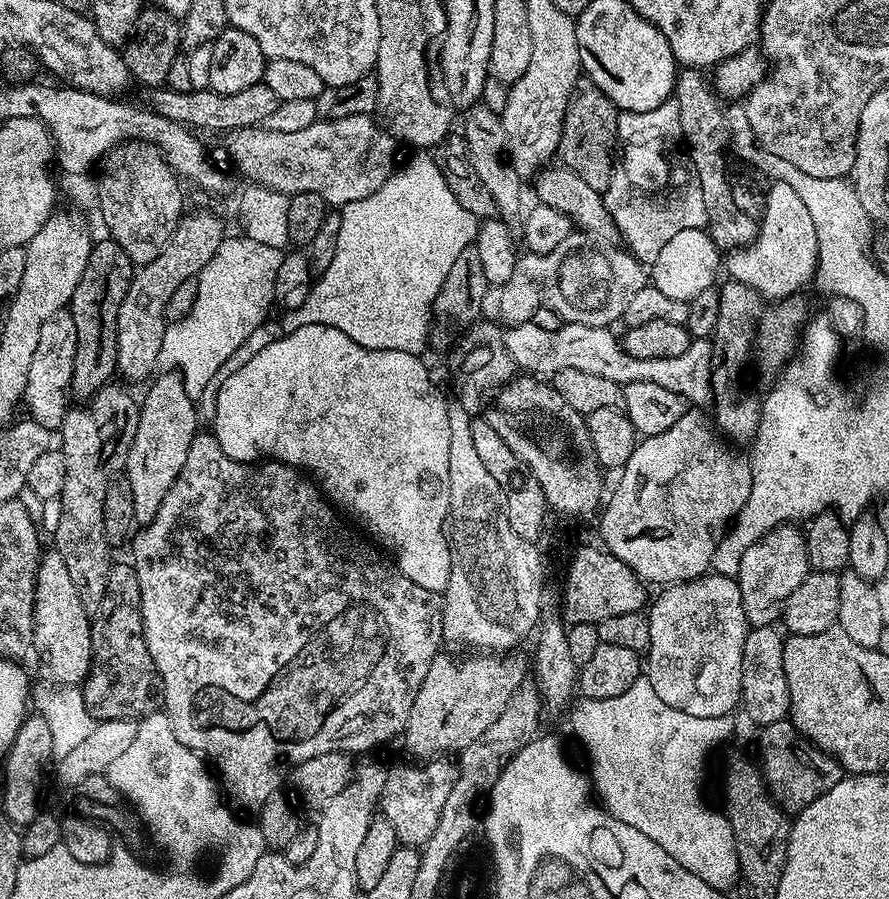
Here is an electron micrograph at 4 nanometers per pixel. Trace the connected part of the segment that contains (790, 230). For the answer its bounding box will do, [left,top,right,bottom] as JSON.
[726,181,817,302]

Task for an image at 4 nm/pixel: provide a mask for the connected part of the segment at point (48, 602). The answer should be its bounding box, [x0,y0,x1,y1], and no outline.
[32,550,92,686]

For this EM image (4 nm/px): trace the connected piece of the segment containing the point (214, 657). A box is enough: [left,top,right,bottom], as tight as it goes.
[130,430,445,814]

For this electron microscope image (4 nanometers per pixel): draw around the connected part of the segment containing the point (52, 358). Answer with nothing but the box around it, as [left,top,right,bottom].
[22,311,78,430]

